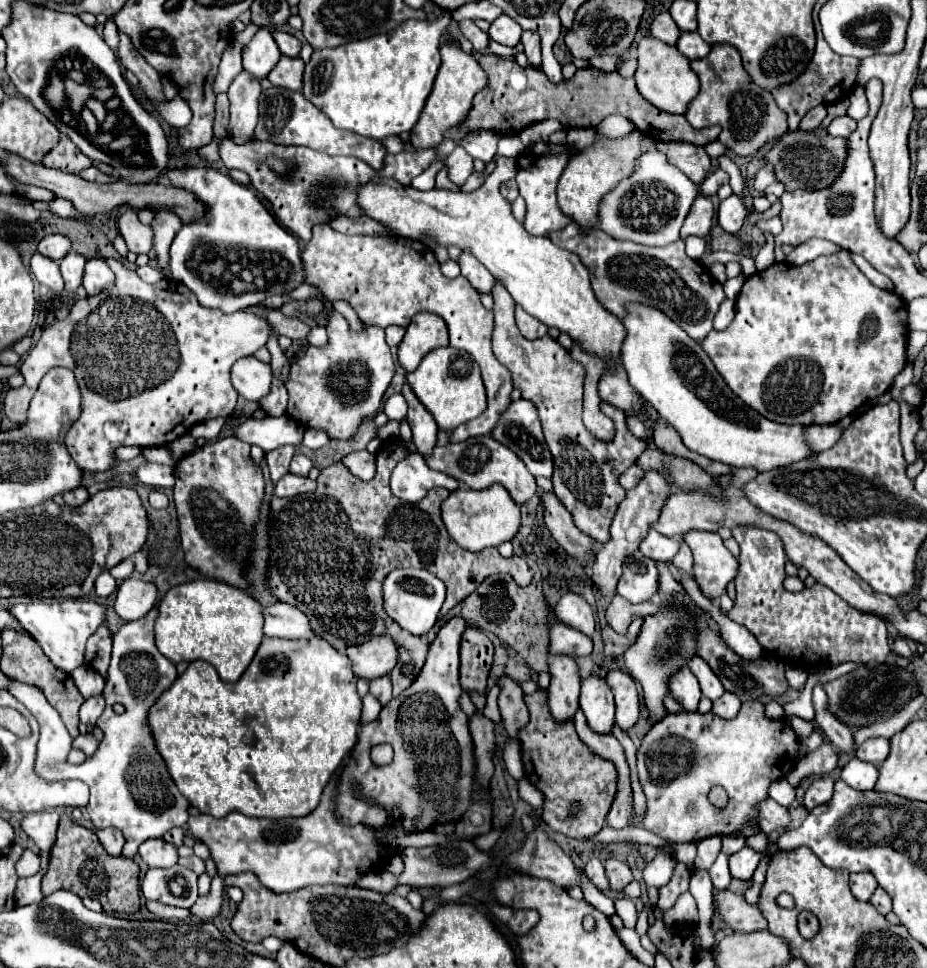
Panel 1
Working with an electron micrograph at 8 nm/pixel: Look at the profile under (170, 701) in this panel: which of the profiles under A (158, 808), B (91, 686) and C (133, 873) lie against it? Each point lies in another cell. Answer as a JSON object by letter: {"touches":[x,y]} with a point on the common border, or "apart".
{"A":{"touches":[159,750]},"B":"apart","C":"apart"}

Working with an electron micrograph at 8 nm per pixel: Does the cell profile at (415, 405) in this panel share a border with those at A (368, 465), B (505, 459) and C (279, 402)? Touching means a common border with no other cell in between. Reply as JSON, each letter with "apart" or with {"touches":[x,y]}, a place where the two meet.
{"A":"apart","B":{"touches":[430,452]},"C":"apart"}

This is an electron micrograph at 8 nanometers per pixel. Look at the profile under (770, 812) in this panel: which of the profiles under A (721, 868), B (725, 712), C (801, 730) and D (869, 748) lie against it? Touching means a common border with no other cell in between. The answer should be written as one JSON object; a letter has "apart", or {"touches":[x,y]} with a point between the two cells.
{"A":"apart","B":"apart","C":"apart","D":"apart"}

